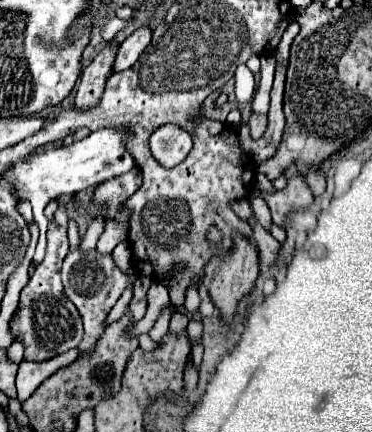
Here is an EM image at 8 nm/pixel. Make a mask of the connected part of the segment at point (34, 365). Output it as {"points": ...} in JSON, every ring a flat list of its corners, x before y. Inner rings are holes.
{"points":[[77,348,59,354,55,358,49,358,45,362,21,362,19,372,17,372,17,400,25,402,43,380,47,380,51,374,55,374,59,368,69,366,79,358]]}

